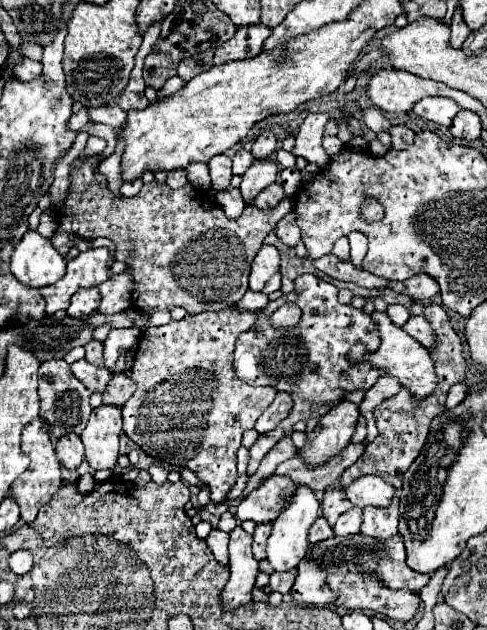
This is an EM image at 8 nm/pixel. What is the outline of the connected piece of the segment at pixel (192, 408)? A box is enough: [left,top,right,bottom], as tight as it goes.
[122,307,276,503]

